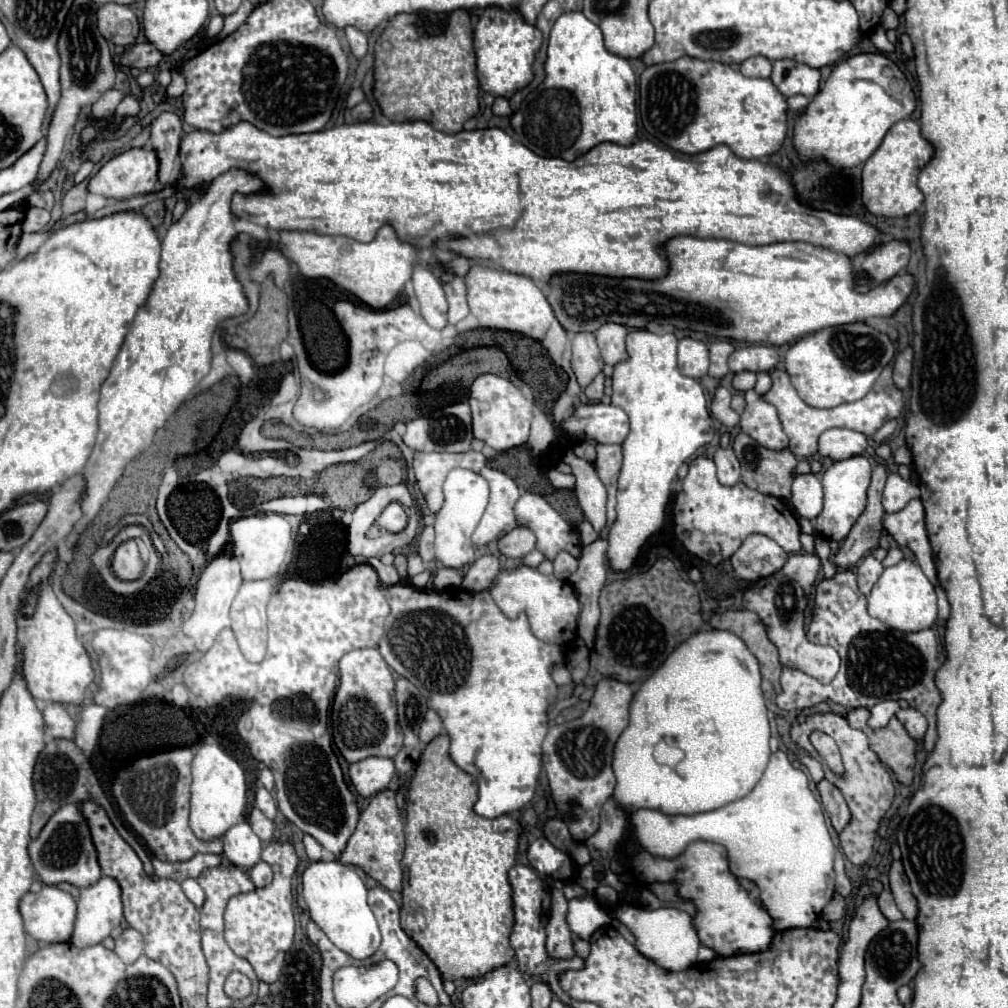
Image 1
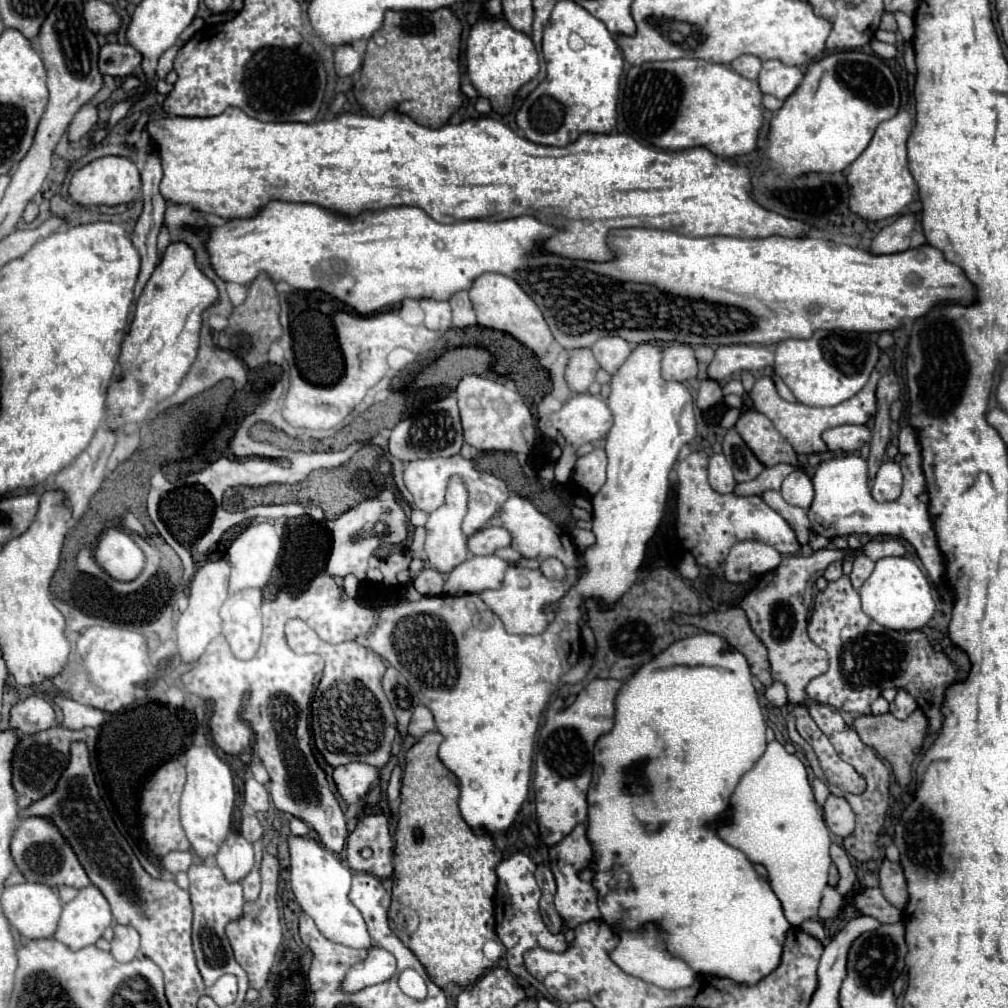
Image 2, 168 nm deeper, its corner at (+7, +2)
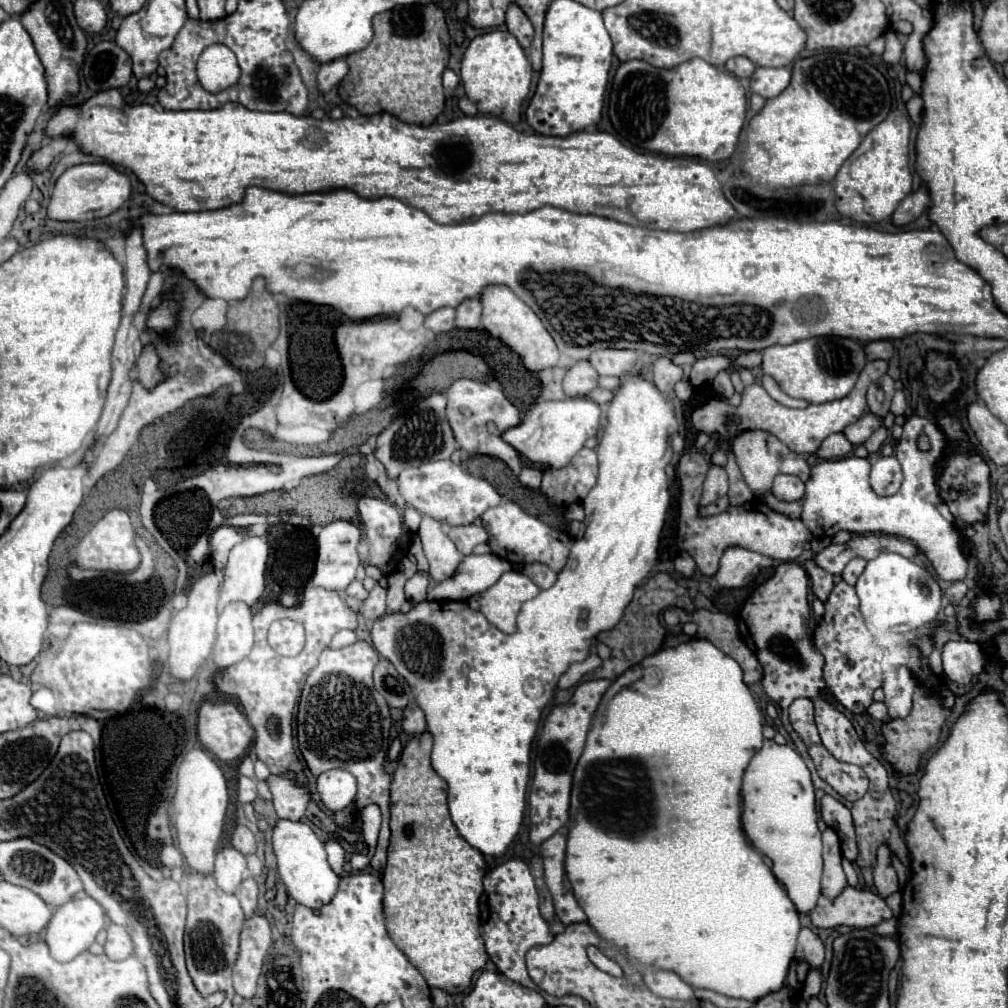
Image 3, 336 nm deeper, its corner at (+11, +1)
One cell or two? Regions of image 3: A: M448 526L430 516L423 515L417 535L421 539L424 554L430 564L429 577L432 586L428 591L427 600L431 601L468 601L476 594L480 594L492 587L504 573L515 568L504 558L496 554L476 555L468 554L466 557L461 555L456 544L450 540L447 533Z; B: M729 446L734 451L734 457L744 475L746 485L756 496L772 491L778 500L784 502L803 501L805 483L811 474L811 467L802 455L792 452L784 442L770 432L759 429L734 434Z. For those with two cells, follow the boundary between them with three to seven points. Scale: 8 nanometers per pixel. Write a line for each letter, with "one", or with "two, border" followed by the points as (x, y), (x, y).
A: two, border (465, 557), (456, 566), (451, 575), (434, 583)
B: two, border (804, 483), (796, 475), (778, 473), (772, 480), (771, 490)

